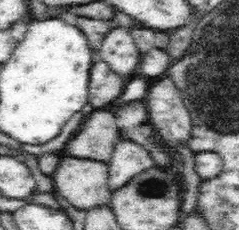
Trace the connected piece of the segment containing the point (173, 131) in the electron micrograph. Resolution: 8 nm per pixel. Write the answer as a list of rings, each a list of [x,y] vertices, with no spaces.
[[[163,76],[150,88],[145,104],[155,129],[171,150],[175,151],[178,143],[187,143],[192,130],[191,117],[171,76]]]

